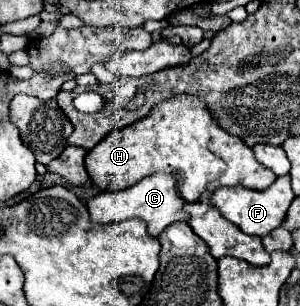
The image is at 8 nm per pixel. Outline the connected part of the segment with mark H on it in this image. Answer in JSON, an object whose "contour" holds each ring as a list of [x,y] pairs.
{"contour":[[[183,94],[159,102],[147,118],[127,126],[125,130],[115,130],[109,136],[105,136],[93,150],[87,152],[85,168],[91,176],[91,182],[97,188],[111,192],[125,190],[151,174],[177,174],[181,196],[187,202],[207,202],[211,194],[223,186],[245,186],[251,190],[265,190],[277,178],[255,160],[253,150],[245,146],[241,138],[227,134],[225,130],[221,130],[221,126],[217,126],[217,122],[213,122],[209,110],[201,100]]]}

